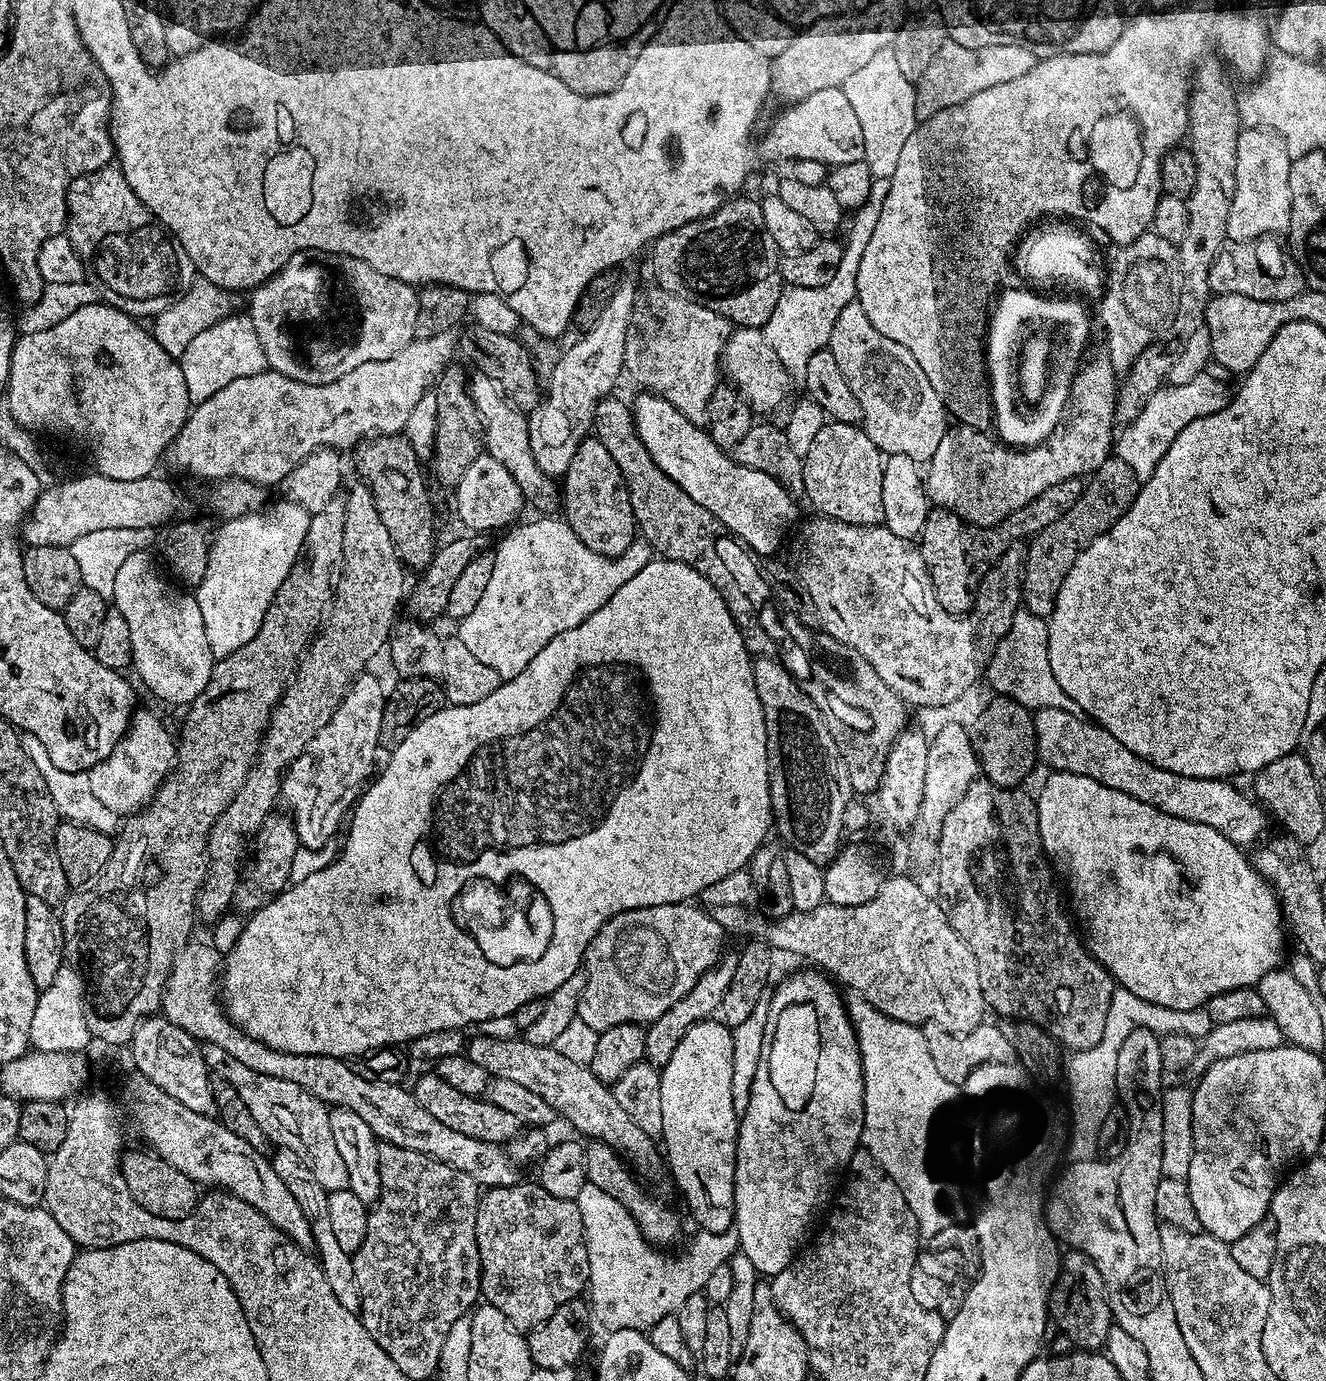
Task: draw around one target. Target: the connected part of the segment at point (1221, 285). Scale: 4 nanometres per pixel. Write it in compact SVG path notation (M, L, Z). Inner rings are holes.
M1260 236L1257 240L1226 243L1210 267L1209 282L1213 293L1218 296L1242 294L1259 300L1289 300L1305 291L1304 272L1300 269L1303 267L1274 241L1272 236Z

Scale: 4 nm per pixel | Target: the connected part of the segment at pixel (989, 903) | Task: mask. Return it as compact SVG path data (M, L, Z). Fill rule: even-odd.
M978 778L969 786L966 794L962 794L962 798L950 810L950 814L946 814L944 825L940 831L938 865L940 864L940 872L944 875L945 890L952 896L956 896L960 892L961 898L964 899L958 901L957 904L947 905L948 921L950 926L954 926L958 938L962 938L962 942L966 942L966 946L970 946L970 954L974 954L974 962L978 962L978 982L982 982L984 1002L991 1011L993 1008L1000 1018L1028 1020L1031 1023L1036 1023L1052 1036L1057 1045L1065 1044L1073 1053L1086 1051L1098 1046L1098 1042L1102 1042L1102 1032L1106 1030L1106 1016L1110 1010L1112 993L1116 991L1118 985L1112 979L1112 975L1088 951L1081 933L1077 929L1077 933L1072 929L1073 921L1070 916L1070 921L1068 921L1068 916L1064 913L1063 906L1060 905L1060 896L1056 893L1055 886L1052 885L1052 872L1044 865L1046 856L1040 847L1040 837L1033 827L1036 822L1035 799L1031 795L1028 797L1024 792L1016 791L1020 790L1013 790L1003 784L994 784L987 778Z

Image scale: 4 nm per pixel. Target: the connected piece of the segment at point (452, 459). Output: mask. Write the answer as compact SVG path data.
M450 366L442 373L434 385L438 398L438 430L436 431L434 465L436 476L442 483L455 486L466 474L466 466L474 462L474 458L484 456L484 421L474 406L472 397L466 387L466 372L457 366Z

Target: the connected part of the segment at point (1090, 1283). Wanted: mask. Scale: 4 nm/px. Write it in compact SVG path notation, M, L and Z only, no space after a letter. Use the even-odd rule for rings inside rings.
M1068 1250L1063 1253L1060 1261L1060 1275L1056 1277L1056 1285L1048 1298L1048 1314L1054 1328L1057 1328L1068 1340L1073 1340L1080 1350L1103 1349L1110 1330L1114 1327L1112 1308L1108 1304L1108 1291L1102 1282L1102 1274L1098 1274L1098 1266L1084 1252Z

